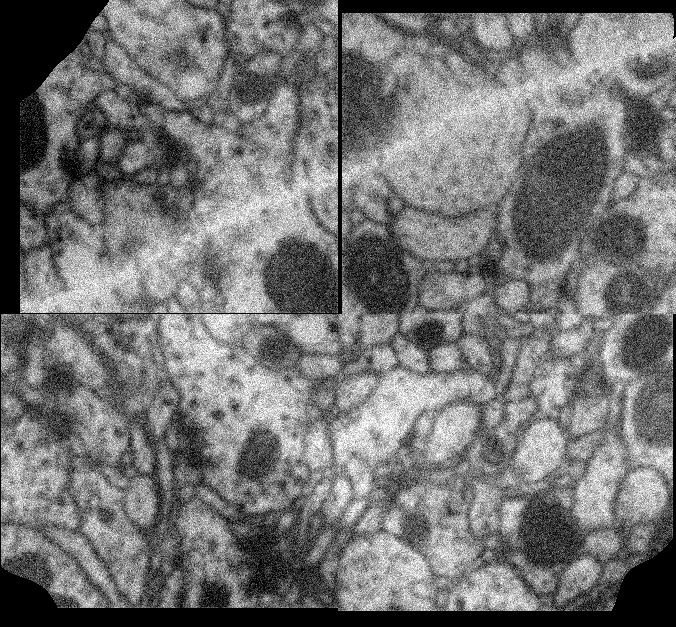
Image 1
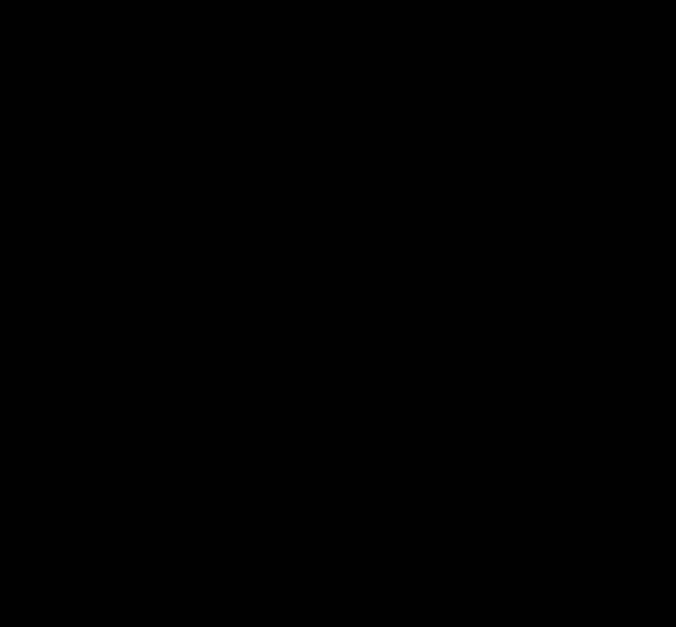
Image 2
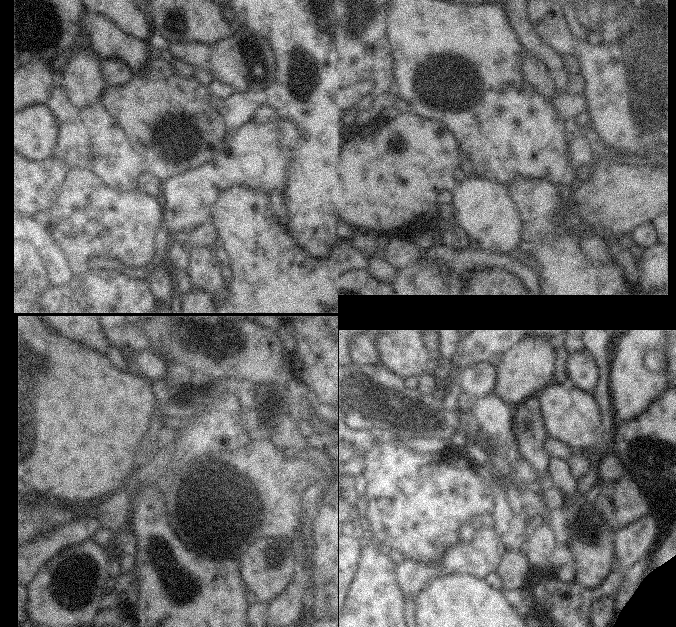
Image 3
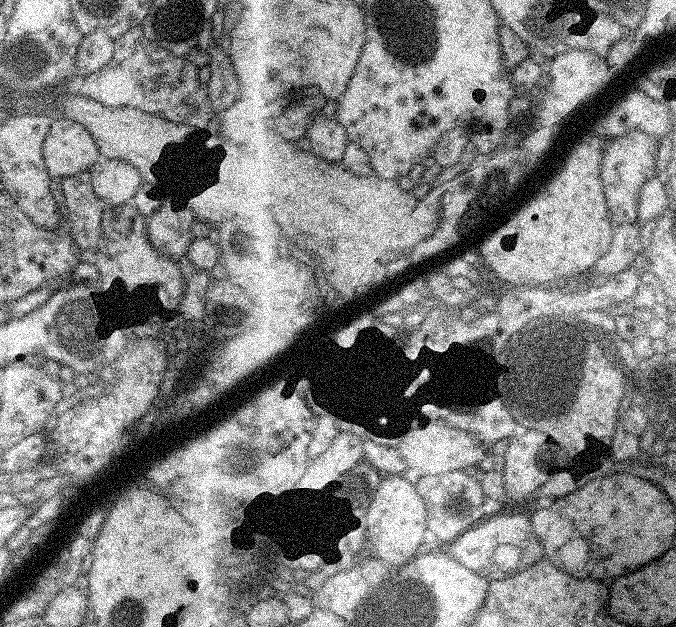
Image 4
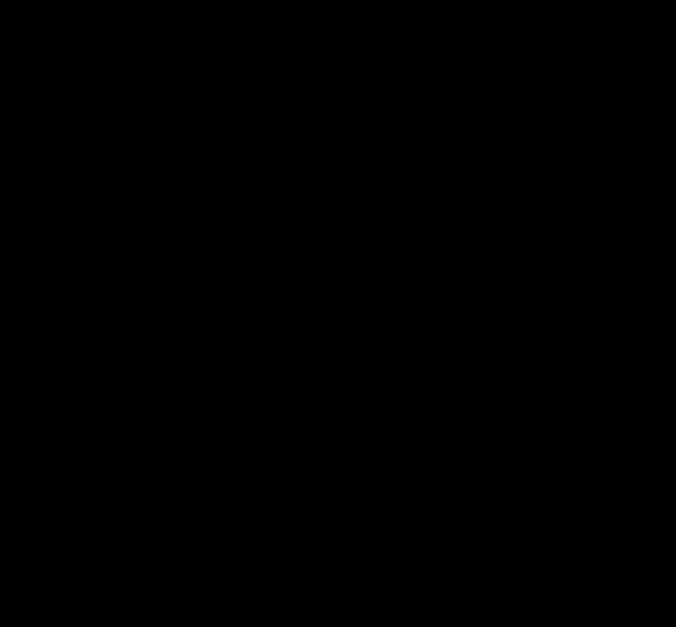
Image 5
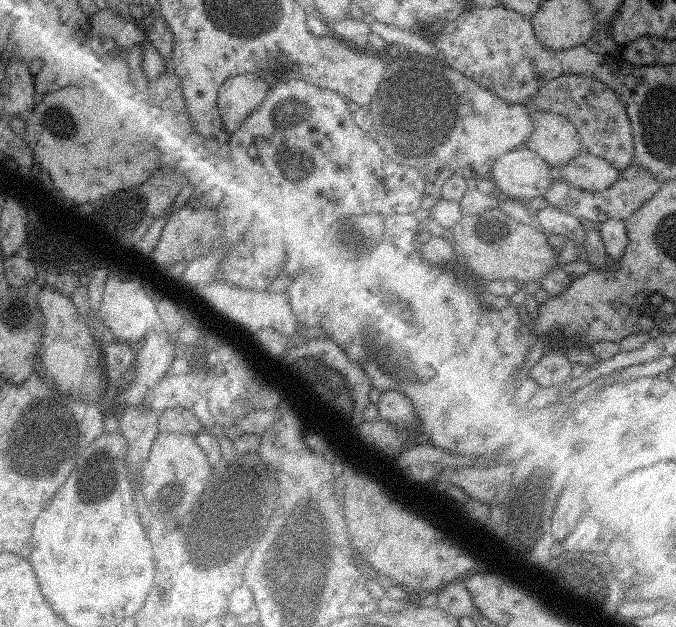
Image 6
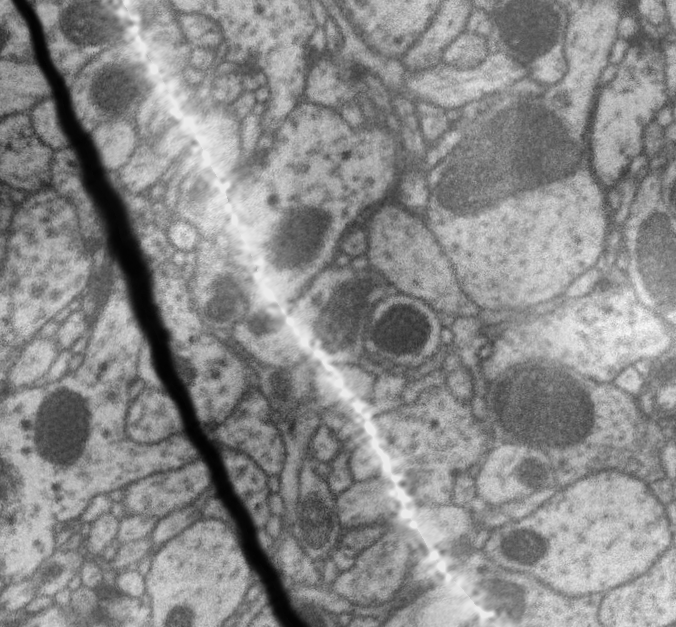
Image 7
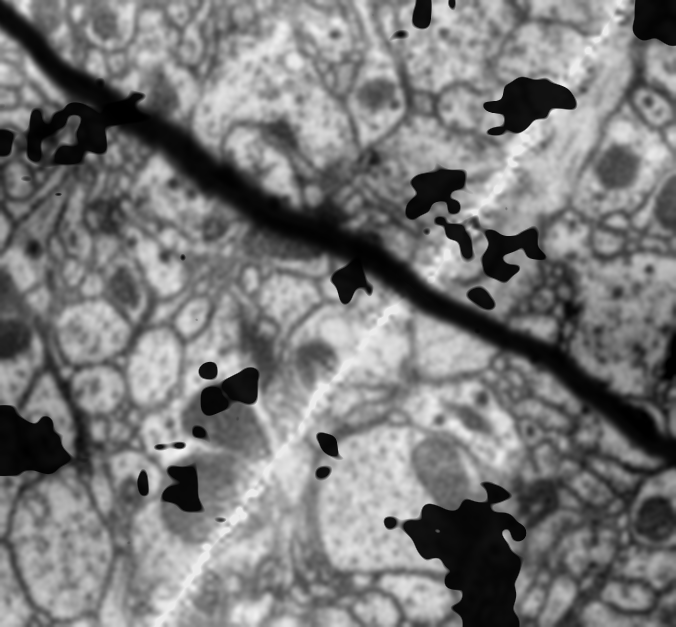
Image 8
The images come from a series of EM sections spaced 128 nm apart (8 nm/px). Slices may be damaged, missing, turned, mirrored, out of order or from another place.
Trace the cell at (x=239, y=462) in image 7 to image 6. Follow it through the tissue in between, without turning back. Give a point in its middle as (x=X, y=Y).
(x=187, y=235)

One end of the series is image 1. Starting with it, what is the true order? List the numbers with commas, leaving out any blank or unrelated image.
1, 6, 7, 3, 8, 4

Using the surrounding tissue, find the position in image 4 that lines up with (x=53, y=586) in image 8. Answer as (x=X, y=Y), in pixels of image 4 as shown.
(x=649, y=532)

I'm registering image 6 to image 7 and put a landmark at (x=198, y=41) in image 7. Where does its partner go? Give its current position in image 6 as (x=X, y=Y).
(x=604, y=230)

